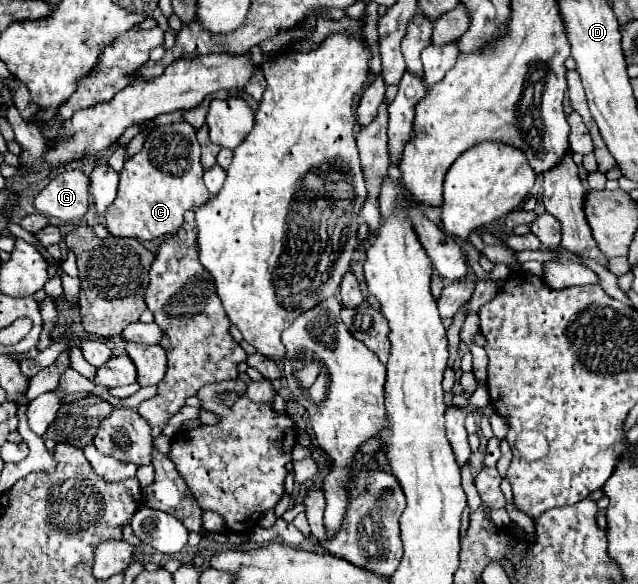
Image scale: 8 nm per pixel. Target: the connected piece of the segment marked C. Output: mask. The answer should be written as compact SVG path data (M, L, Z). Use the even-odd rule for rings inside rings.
M188 122L156 128L146 138L144 148L124 162L118 196L104 216L108 232L112 236L128 236L138 240L156 240L174 234L184 222L184 212L204 206L210 198L202 172L200 144L196 140L196 130Z

